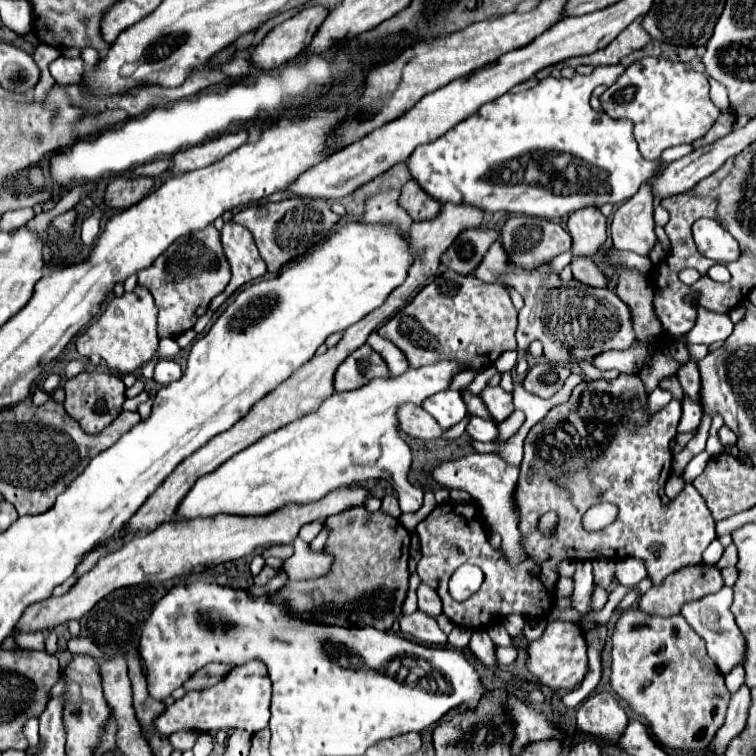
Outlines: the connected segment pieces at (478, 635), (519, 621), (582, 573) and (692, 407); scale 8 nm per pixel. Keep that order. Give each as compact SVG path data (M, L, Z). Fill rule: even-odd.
M473 631L471 641L469 641L469 649L485 665L495 665L495 645L489 639L487 631Z
M513 614L505 617L502 620L507 632L511 637L516 637L517 634L524 628L525 619L521 615Z
M577 561L577 571L573 575L575 589L573 589L573 609L585 613L591 609L591 593L593 593L593 573L591 561Z
M683 397L683 415L677 427L677 433L693 433L697 431L701 421L701 407L697 403L693 403L691 399Z

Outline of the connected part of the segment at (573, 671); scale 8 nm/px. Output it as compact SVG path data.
M549 621L543 635L529 643L529 671L551 689L573 689L587 671L587 647L581 627L573 621Z

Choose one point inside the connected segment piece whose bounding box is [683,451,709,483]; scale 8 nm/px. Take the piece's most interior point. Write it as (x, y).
(697, 464)

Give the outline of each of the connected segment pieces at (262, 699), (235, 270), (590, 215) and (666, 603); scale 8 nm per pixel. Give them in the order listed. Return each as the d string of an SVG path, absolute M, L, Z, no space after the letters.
M259 661L231 669L225 679L217 685L201 691L189 691L183 699L167 705L165 713L153 721L149 727L153 733L171 735L175 731L207 731L217 733L219 729L245 729L255 733L269 723L269 699L271 699L271 681L267 669Z
M233 221L225 223L225 227L221 231L221 245L223 245L225 259L229 261L229 267L231 267L231 281L223 289L223 293L211 301L211 305L209 305L211 311L217 311L241 285L253 281L257 277L263 277L267 271L249 229L233 223Z
M591 205L569 215L567 231L573 237L575 255L593 255L607 239L607 219L597 205Z
M695 565L685 567L673 575L669 575L661 587L651 587L641 599L639 609L643 613L653 613L659 617L669 617L673 613L681 613L681 605L687 601L701 599L709 593L719 591L723 585L723 577L713 565Z

